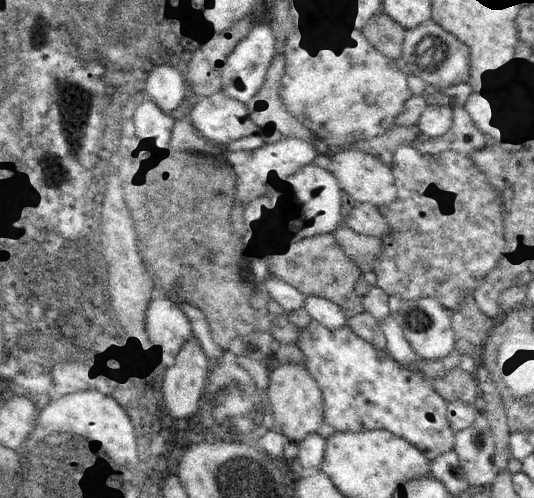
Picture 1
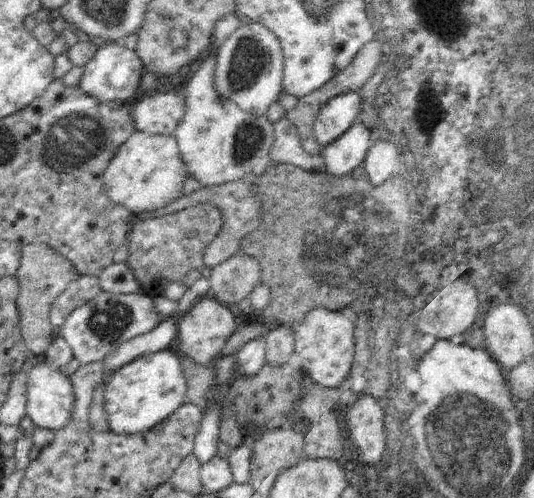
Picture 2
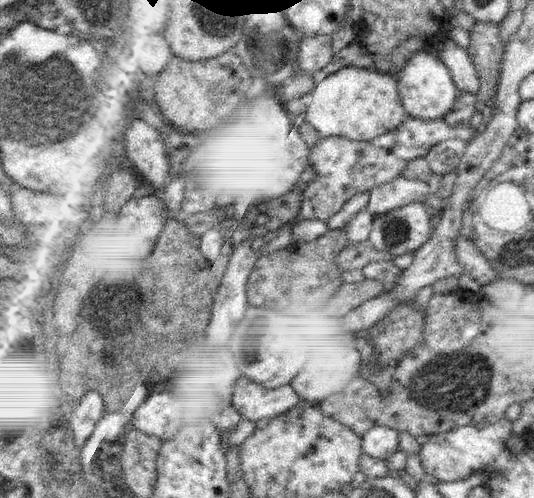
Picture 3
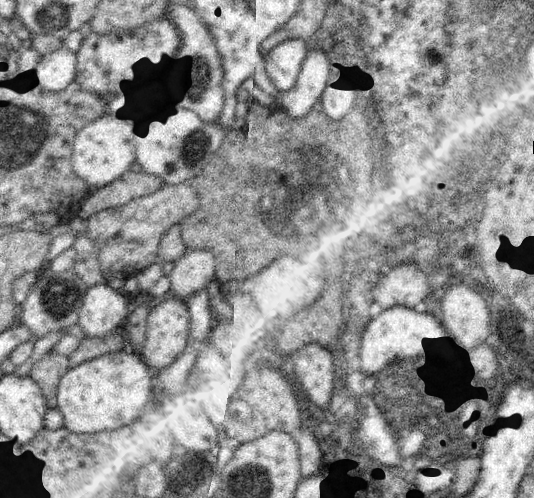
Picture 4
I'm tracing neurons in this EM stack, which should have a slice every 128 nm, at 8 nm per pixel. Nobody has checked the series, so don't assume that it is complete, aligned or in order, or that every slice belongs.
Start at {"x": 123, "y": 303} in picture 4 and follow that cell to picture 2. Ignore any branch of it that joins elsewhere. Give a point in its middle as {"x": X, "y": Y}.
{"x": 159, "y": 339}

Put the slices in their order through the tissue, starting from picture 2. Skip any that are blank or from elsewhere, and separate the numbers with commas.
2, 4, 3, 1

